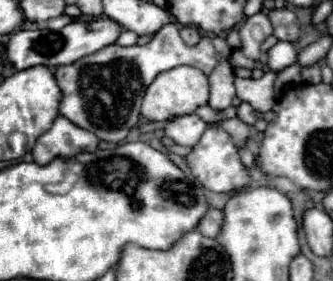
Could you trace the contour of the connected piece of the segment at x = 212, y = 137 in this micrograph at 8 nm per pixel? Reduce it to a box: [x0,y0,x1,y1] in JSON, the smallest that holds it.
[186,129,248,193]

